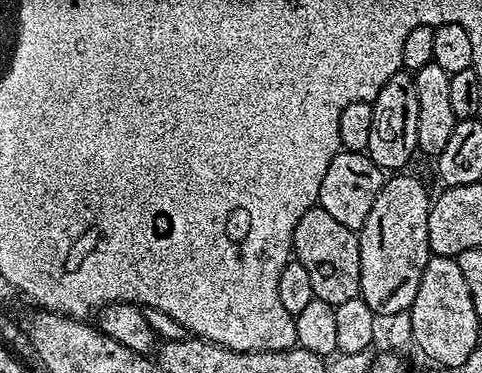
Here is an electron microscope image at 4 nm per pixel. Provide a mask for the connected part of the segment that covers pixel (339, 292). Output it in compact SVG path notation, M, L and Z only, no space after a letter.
M314 205L297 220L297 228L293 228L291 241L294 261L305 264L309 271L309 281L313 284L316 298L325 300L330 306L345 304L345 300L359 297L361 284L361 252L359 251L358 233L338 220L333 220L329 212L319 205Z

